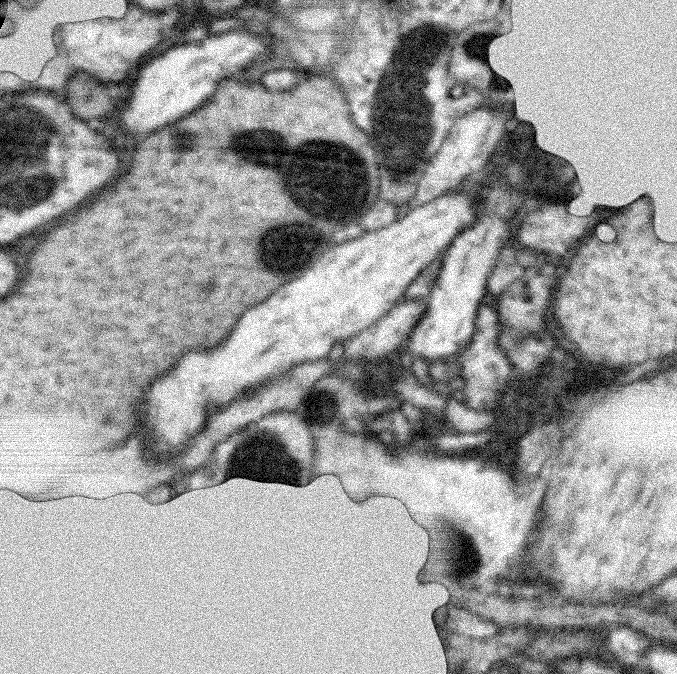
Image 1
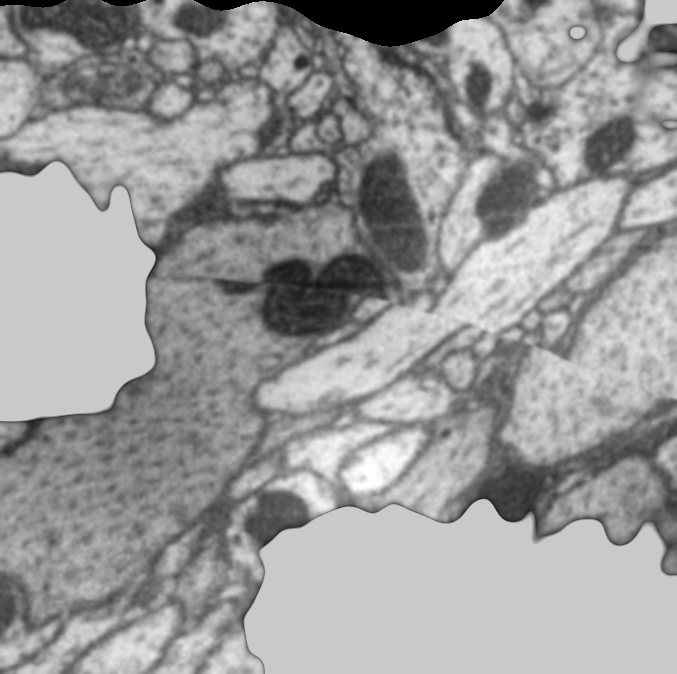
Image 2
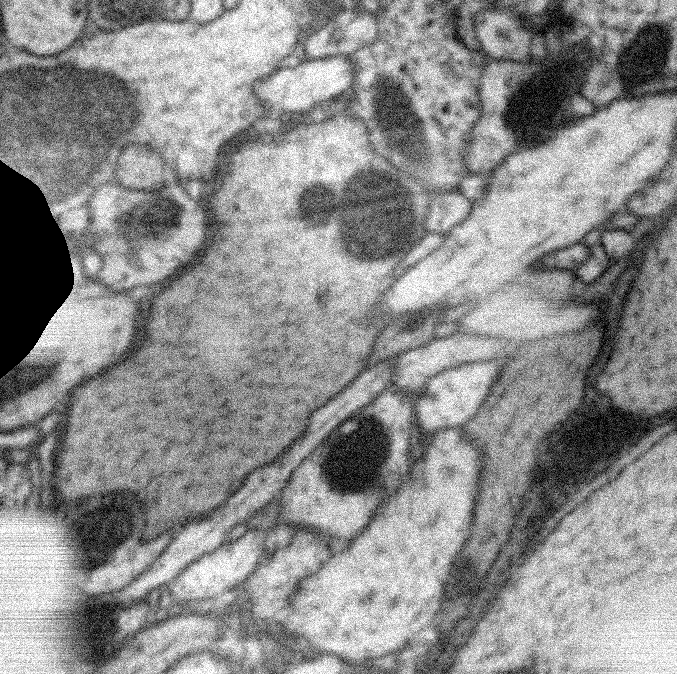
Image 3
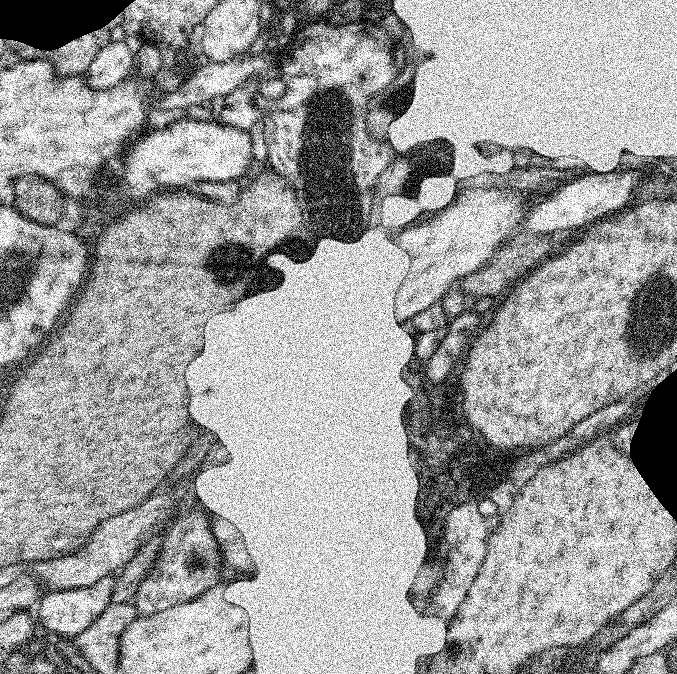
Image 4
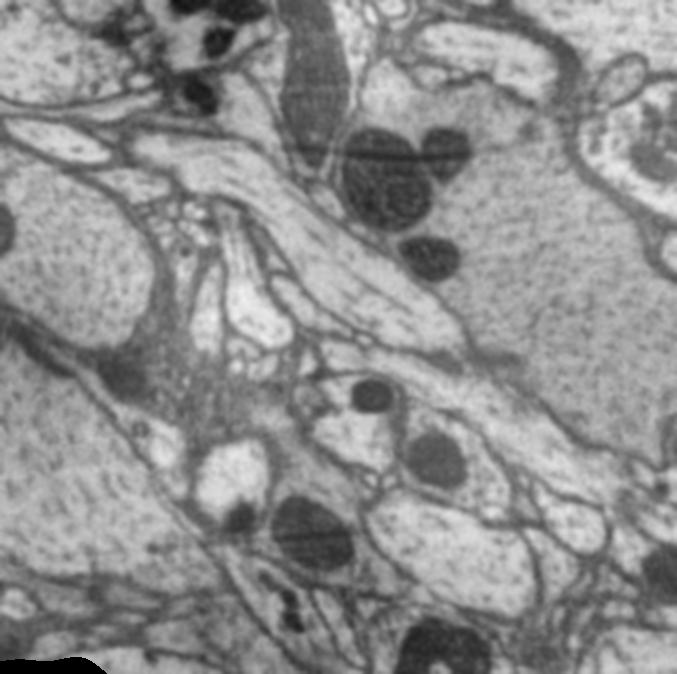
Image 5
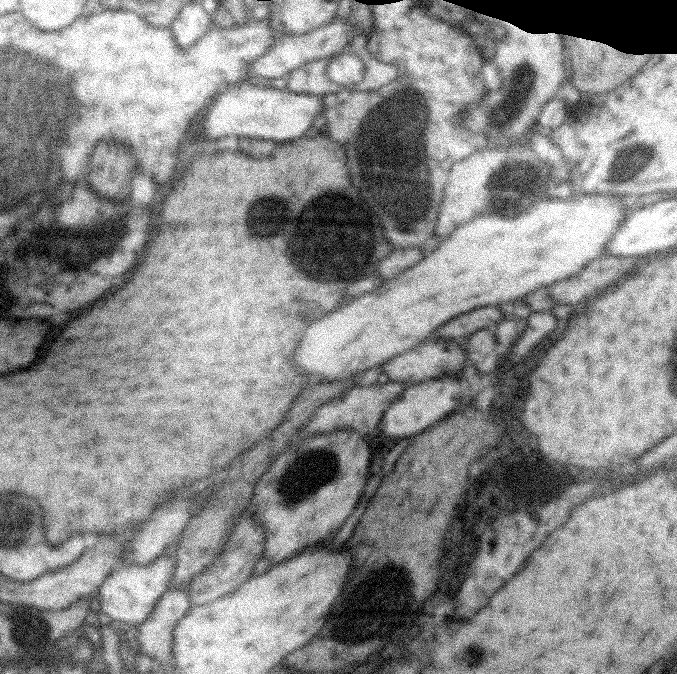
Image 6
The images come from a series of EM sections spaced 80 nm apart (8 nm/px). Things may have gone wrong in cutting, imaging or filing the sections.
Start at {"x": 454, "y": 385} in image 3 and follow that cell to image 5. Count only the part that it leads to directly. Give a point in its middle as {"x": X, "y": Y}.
{"x": 250, "y": 308}

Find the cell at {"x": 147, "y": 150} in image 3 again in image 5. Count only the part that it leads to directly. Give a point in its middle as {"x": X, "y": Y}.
{"x": 629, "y": 75}

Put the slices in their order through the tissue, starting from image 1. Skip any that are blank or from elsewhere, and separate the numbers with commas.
1, 5, 4, 6, 2, 3

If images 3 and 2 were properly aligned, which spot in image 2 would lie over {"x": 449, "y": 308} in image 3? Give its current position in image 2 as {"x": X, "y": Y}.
{"x": 364, "y": 390}

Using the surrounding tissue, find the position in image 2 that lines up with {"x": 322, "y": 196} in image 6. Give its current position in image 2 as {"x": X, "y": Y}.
{"x": 334, "y": 257}

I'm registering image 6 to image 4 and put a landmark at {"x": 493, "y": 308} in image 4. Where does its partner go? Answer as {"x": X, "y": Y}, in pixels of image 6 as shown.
{"x": 563, "y": 318}

